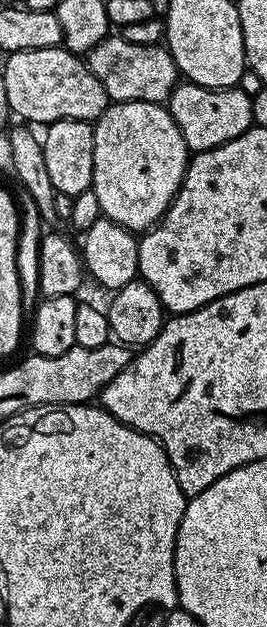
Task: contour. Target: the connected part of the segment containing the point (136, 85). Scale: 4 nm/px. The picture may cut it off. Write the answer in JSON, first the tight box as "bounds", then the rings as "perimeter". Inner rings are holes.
{"bounds":[86,36,178,103],"perimeter":[[[109,36],[102,40],[86,56],[90,72],[98,76],[102,88],[106,88],[112,102],[167,103],[172,90],[178,84],[178,71],[174,56],[167,45],[134,44],[123,36]]]}

